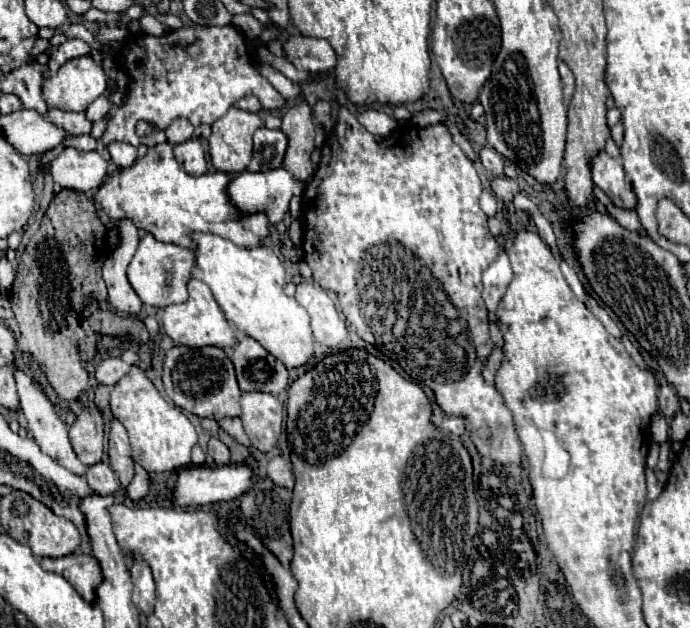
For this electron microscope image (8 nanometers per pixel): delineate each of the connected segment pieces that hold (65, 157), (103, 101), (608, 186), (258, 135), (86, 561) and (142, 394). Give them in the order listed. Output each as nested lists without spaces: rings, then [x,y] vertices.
[[[65,148],[51,164],[53,180],[63,188],[89,192],[97,190],[109,174],[109,164],[99,152],[79,152]]]
[[[99,96],[93,104],[89,104],[89,108],[85,110],[85,114],[87,114],[87,118],[91,122],[97,122],[97,120],[101,120],[111,110],[111,106],[113,106],[113,102],[107,96]]]
[[[601,152],[591,162],[591,172],[593,172],[595,186],[599,186],[617,208],[623,208],[623,210],[637,208],[637,194],[633,186],[627,182],[621,160],[615,160],[609,154]]]
[[[263,126],[255,132],[253,142],[255,150],[253,150],[253,160],[247,166],[249,172],[267,172],[283,166],[287,136],[281,130],[269,130]]]
[[[69,554],[63,558],[41,558],[39,564],[49,572],[63,574],[87,602],[95,600],[95,588],[101,584],[101,568],[93,556]]]
[[[133,366],[131,372],[123,376],[111,390],[111,412],[129,434],[133,460],[149,474],[177,470],[191,464],[191,450],[197,444],[197,432],[193,424],[177,406],[171,406],[163,400],[151,380],[137,366]]]

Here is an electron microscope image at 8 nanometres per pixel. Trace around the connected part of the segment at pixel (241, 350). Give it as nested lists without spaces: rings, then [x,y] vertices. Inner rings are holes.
[[[243,336],[237,342],[231,362],[243,392],[267,392],[279,396],[289,386],[287,368],[251,336]]]

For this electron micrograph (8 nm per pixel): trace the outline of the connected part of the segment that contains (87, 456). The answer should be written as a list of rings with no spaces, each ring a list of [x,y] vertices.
[[[95,404],[83,408],[77,420],[69,428],[69,440],[77,458],[85,466],[93,466],[101,462],[103,456],[103,440],[105,440],[105,422],[101,410]]]

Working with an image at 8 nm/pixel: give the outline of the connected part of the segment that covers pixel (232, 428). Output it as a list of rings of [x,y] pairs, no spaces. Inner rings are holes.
[[[223,418],[223,420],[219,420],[219,424],[221,424],[221,428],[223,428],[235,442],[239,442],[239,444],[243,444],[243,446],[249,446],[249,438],[247,438],[247,434],[245,434],[239,418]]]

